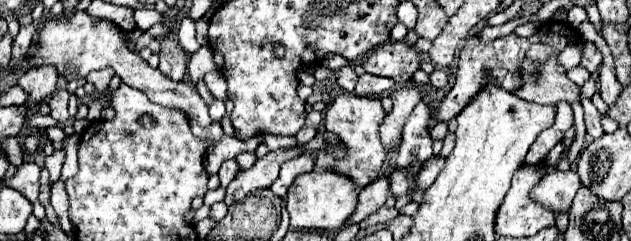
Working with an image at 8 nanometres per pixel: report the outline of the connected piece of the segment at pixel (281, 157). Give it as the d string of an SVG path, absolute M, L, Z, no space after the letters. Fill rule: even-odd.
M278 148L274 152L268 152L266 156L258 158L256 164L250 168L250 170L240 170L236 174L236 178L228 184L226 188L226 198L224 202L230 206L230 204L236 204L240 200L244 200L250 192L254 190L260 190L260 188L270 188L272 182L276 180L278 176L278 170L280 166L294 158L296 156L296 150L284 150L284 148Z

